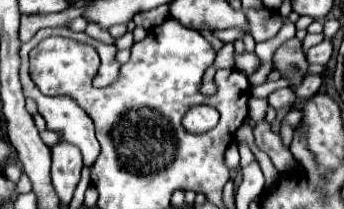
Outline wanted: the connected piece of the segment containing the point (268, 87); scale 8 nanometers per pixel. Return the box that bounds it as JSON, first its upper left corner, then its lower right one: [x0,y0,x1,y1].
[251,78,289,98]

